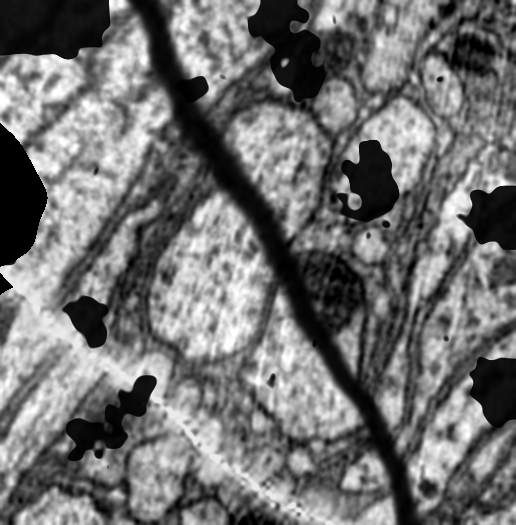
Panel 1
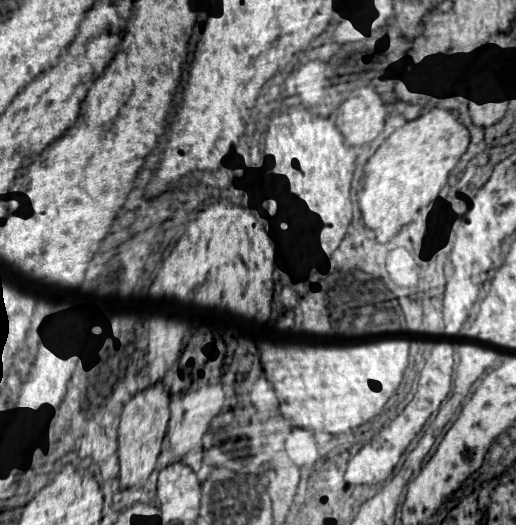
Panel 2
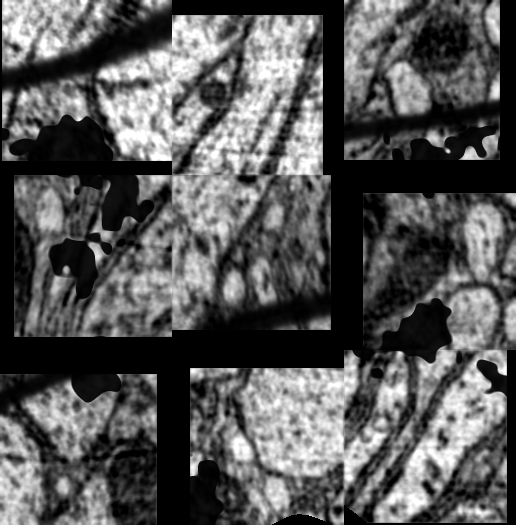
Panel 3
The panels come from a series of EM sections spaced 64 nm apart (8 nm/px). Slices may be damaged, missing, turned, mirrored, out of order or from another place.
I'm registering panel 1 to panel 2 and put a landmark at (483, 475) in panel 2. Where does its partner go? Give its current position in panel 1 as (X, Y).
(441, 513)

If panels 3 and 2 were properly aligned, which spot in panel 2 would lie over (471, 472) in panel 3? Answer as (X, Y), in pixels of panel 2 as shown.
(497, 454)

